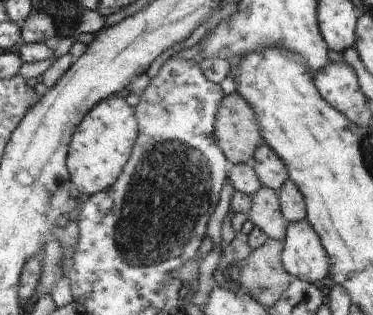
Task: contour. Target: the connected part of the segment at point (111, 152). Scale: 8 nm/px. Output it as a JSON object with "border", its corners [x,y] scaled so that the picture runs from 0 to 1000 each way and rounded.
{"border":[[[327,298],[271,321],[196,422],[182,498],[196,590],[239,622],[290,603],[324,562],[354,502],[373,425],[375,394],[359,349],[359,317]]]}

